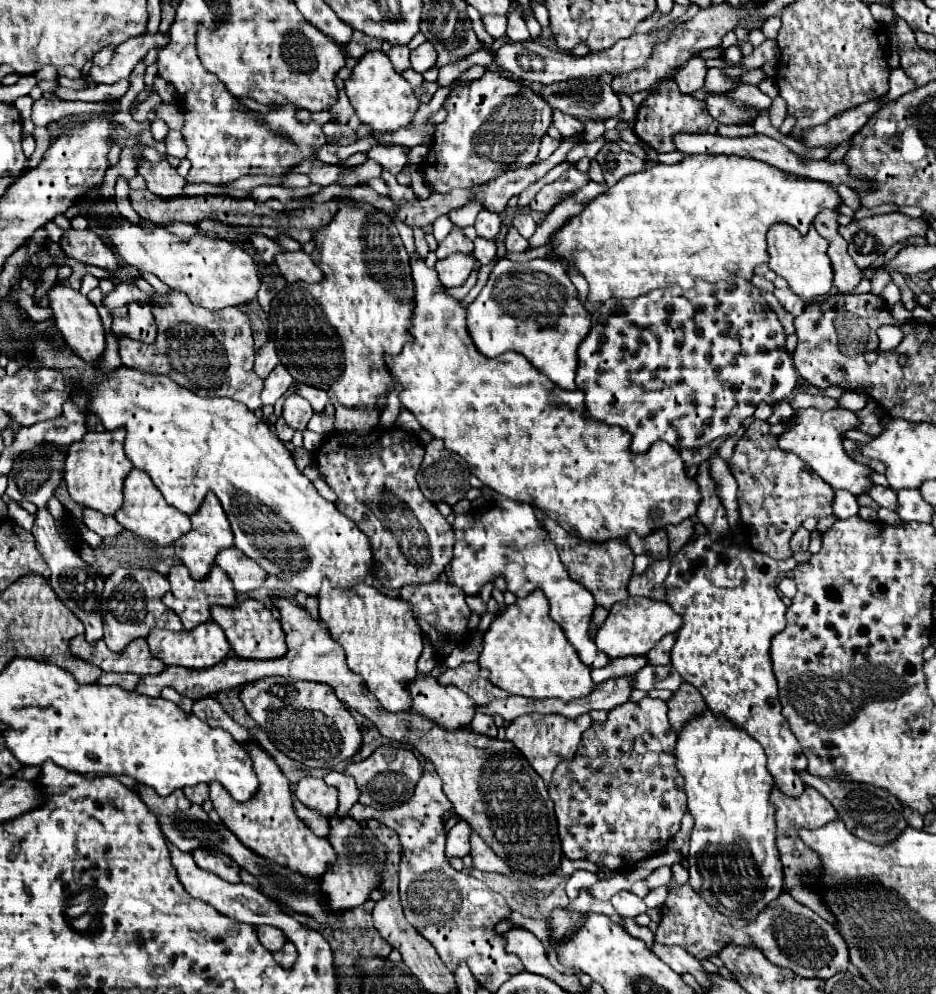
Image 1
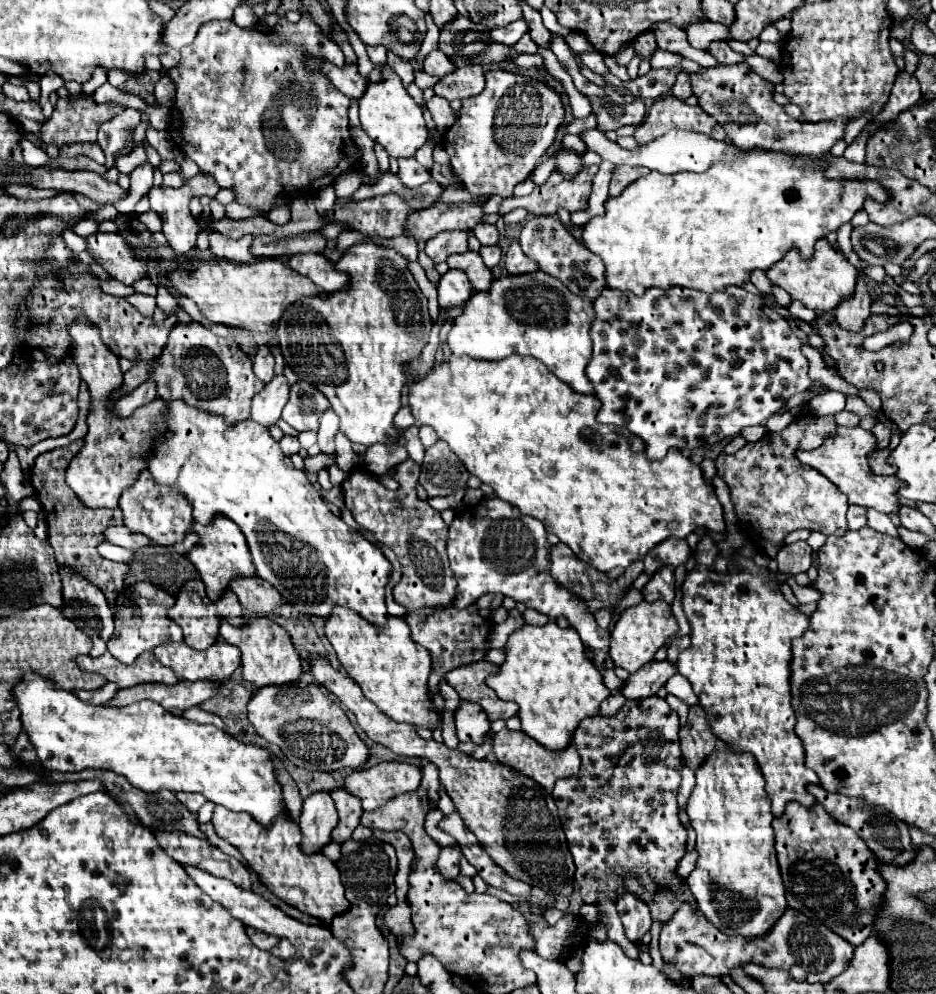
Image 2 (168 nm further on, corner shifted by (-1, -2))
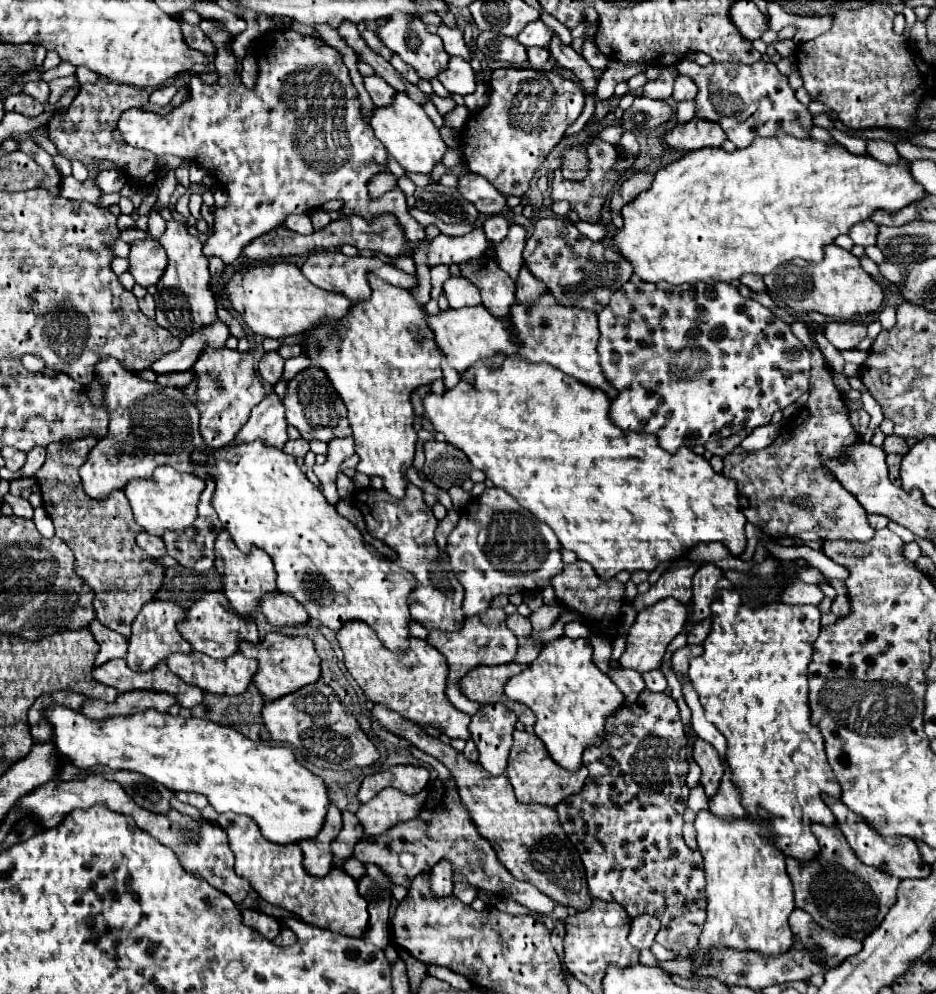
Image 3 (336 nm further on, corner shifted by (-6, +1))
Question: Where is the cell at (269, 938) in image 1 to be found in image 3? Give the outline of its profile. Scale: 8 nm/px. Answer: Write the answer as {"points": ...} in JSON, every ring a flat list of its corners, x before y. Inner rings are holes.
{"points":[[244,909,244,911,242,911,242,921,244,921,248,927,256,929,256,931,258,931,260,935,264,935,266,939,274,939,274,937,280,933,280,923,278,923,274,917,266,915,266,913,258,911,258,909]]}

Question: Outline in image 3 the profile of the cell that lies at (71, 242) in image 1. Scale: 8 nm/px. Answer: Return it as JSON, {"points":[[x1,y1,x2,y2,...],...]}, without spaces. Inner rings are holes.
{"points":[[154,239,134,241,130,243,130,255,128,255,128,271,132,273,134,281,142,287,156,285,164,267,166,267,166,251,164,247]]}

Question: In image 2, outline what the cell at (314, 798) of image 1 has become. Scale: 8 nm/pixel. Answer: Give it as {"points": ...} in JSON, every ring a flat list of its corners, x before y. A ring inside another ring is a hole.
{"points":[[317,792,303,802,299,828,303,834,301,850,305,854,317,854,331,842,331,830,337,826,339,816,333,800,327,792]]}

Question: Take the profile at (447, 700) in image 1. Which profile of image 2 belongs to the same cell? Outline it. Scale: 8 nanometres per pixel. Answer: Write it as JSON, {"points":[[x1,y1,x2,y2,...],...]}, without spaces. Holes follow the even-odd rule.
{"points":[[461,700,455,710,455,726,457,726,457,738,461,742,473,742,483,744,485,738,491,734,491,722,481,706,475,702]]}

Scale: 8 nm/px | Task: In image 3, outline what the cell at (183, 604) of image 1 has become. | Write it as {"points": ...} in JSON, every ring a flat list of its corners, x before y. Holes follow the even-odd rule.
{"points":[[220,591,202,593,202,597,196,599,192,603,192,607,186,611,186,619,178,621,178,631,192,645,194,651,202,651,214,659,226,659,226,657,234,655,238,651,240,641,256,643,260,639,252,619,230,611,230,605]]}

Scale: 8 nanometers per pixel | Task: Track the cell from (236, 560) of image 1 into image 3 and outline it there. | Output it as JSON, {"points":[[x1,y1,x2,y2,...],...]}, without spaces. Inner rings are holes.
{"points":[[274,591,274,595,264,595,258,611,264,613,268,623,272,625,300,625,308,619,304,607,296,603,292,595,286,595,282,591]]}

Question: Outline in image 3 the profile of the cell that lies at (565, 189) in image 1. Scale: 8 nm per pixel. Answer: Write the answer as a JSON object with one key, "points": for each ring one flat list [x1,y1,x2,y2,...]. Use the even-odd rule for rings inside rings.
{"points":[[592,139,590,145,588,145,588,157,590,157,590,167,588,167,588,177,586,177,584,181,568,181,568,179,562,177,562,171,560,171,560,169,554,171,552,201,564,199,564,201,570,203,570,209,580,215,582,221,586,221,586,223,598,223,598,219,600,219,600,209,602,209,602,205,604,205,608,193,612,191,614,183,616,183,622,175,616,173,616,171,612,171,614,161,618,159,618,151,616,151,612,145,608,145,608,143,600,141,600,139]]}

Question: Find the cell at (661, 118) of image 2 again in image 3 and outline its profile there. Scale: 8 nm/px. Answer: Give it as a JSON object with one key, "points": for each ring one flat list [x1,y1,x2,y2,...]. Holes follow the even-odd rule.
{"points":[[692,117,688,123,676,123,664,135,666,145,676,147,680,151,694,151,702,147,722,147,726,141,726,133,718,123,708,123,706,119]]}

